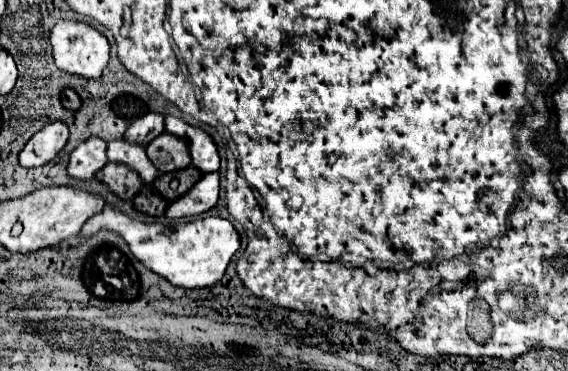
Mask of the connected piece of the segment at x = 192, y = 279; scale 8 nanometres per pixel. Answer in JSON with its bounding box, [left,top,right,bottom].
[78,205,240,289]

